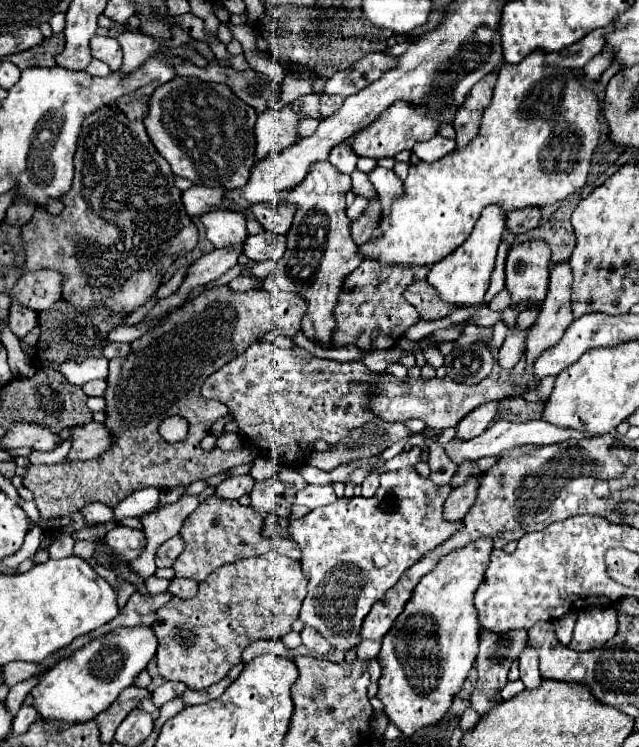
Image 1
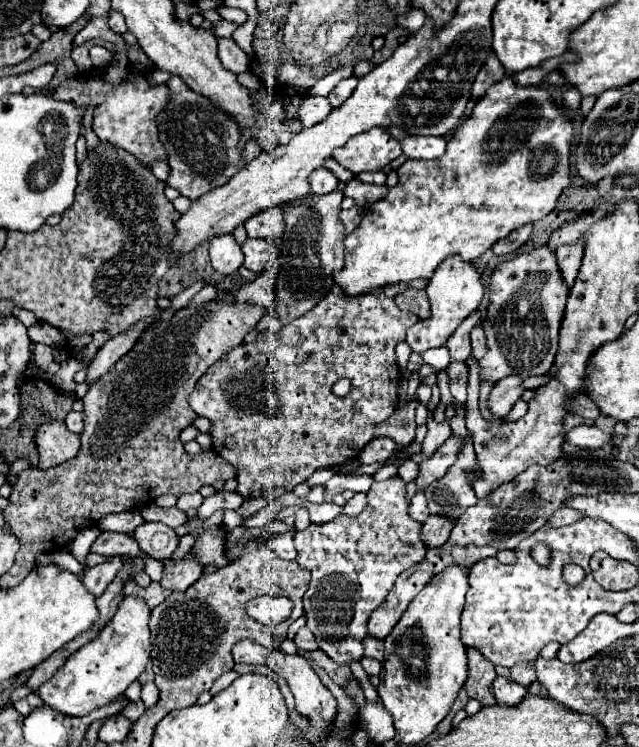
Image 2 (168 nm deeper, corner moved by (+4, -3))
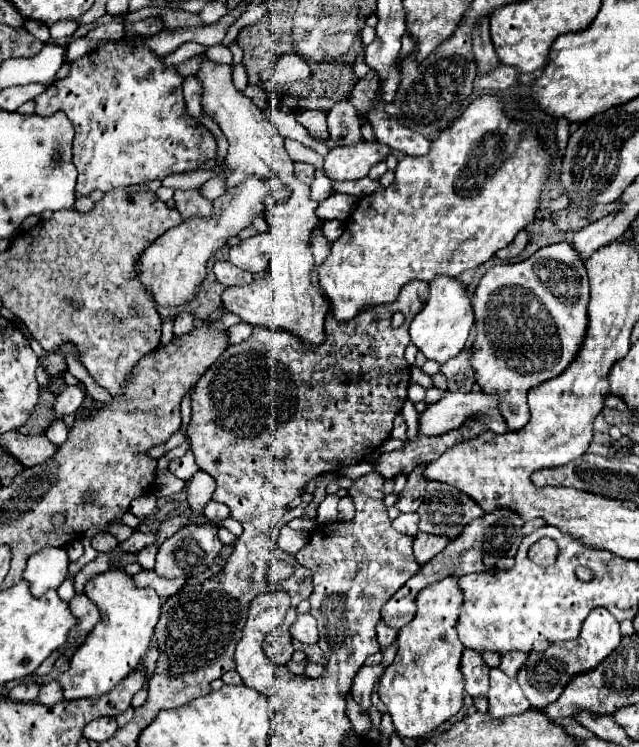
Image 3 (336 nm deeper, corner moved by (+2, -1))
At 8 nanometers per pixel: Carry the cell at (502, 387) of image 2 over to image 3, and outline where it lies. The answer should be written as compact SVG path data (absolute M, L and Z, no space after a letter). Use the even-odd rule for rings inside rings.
M481 390L467 394L445 392L435 404L427 404L419 414L419 432L425 436L441 436L461 426L465 418L471 418L471 414L487 408L497 408L497 402L487 394L481 394Z

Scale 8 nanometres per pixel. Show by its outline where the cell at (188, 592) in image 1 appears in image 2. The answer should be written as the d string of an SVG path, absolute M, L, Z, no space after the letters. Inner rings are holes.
M187 554L181 562L165 564L165 576L161 580L161 586L173 592L185 592L193 582L197 582L201 572L203 568Z

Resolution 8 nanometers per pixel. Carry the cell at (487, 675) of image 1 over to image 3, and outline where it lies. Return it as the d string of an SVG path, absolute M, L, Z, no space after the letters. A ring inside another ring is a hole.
M465 648L459 664L465 678L465 692L469 696L485 696L489 692L489 666L483 662L481 654Z

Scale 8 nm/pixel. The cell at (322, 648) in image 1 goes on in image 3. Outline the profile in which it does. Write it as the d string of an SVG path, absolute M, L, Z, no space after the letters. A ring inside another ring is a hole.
M307 612L307 614L299 614L297 620L291 624L289 628L291 636L297 638L299 642L303 644L315 644L317 642L317 624L315 624L315 618Z

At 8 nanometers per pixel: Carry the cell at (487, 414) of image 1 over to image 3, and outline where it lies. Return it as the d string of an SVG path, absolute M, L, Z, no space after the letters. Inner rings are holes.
M417 466L417 470L413 470L409 476L407 476L407 484L403 488L403 492L399 494L399 500L397 500L397 508L399 512L407 514L407 512L415 512L417 506L421 504L421 498L425 494L425 486L427 482L421 478L421 470L425 470L425 466Z

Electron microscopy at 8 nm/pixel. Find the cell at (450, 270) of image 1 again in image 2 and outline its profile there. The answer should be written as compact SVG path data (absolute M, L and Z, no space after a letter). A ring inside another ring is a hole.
M451 256L439 264L439 268L433 272L429 284L427 284L427 296L431 302L431 318L417 322L407 332L407 344L413 352L425 352L435 346L445 346L445 340L455 332L455 328L473 312L479 308L485 294L485 286L481 282L481 272L473 262L465 262L461 256Z

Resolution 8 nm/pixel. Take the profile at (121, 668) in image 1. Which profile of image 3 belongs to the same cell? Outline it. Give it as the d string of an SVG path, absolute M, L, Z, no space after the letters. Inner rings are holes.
M109 568L107 572L93 576L85 584L85 596L91 602L97 602L101 618L89 632L87 640L73 652L71 668L59 676L65 700L105 694L121 678L135 670L149 648L153 628L159 620L161 598L157 592L153 588L135 586L133 578L123 568Z

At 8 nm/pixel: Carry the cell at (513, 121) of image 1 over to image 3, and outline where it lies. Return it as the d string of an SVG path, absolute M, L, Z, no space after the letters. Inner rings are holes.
M481 96L431 142L425 156L405 156L395 168L391 186L357 200L341 238L333 242L331 254L319 272L319 282L329 298L333 318L337 318L337 322L349 322L365 308L391 304L411 280L431 282L435 276L457 278L465 270L487 262L497 250L505 248L519 230L531 224L537 214L541 186L549 178L551 154L543 150L535 132L523 134L525 130L529 130L527 124L505 116L497 96Z

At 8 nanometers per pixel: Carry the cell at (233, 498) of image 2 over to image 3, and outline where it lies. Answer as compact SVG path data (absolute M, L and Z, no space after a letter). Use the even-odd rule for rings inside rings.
M209 502L207 506L205 506L205 516L207 516L207 520L211 522L211 524L215 524L215 526L219 526L219 522L223 522L225 518L229 518L229 508L225 506L225 504L219 504L219 502Z

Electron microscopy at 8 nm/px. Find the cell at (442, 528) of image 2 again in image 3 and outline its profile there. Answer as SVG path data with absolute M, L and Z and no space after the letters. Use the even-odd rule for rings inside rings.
M417 534L415 542L413 542L413 554L415 554L415 562L419 566L423 566L425 562L429 562L433 556L437 556L443 548L447 546L445 538L437 538L437 536L429 536L429 534Z

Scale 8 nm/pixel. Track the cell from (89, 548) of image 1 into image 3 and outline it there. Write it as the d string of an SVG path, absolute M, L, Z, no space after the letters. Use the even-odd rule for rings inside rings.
M97 532L93 538L91 538L91 546L97 550L97 552L109 552L117 546L117 538L111 536L109 532Z

